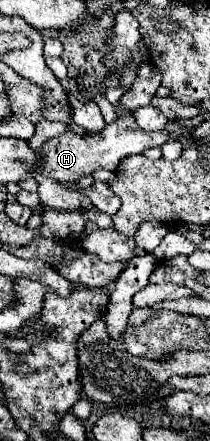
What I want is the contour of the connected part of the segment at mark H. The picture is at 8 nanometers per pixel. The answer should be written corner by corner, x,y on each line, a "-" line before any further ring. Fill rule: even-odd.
120,113
116,121
112,121
110,125
104,127
102,133
94,135
92,139
74,135
72,131
64,131
62,135
48,139
42,147
40,147
40,155
44,155
44,163
40,163
40,167
36,167
36,171
40,171
46,177
54,177
56,181
80,181
80,177
92,175
98,169
110,169
114,171
120,163
120,159
128,157
128,155
138,155
144,153
148,147
156,147
156,145
164,145
170,137
168,131
178,131
182,135
192,135
192,129
182,129
182,127
173,120
169,120
164,131
160,133
150,133
138,127
138,123
134,121
134,113

